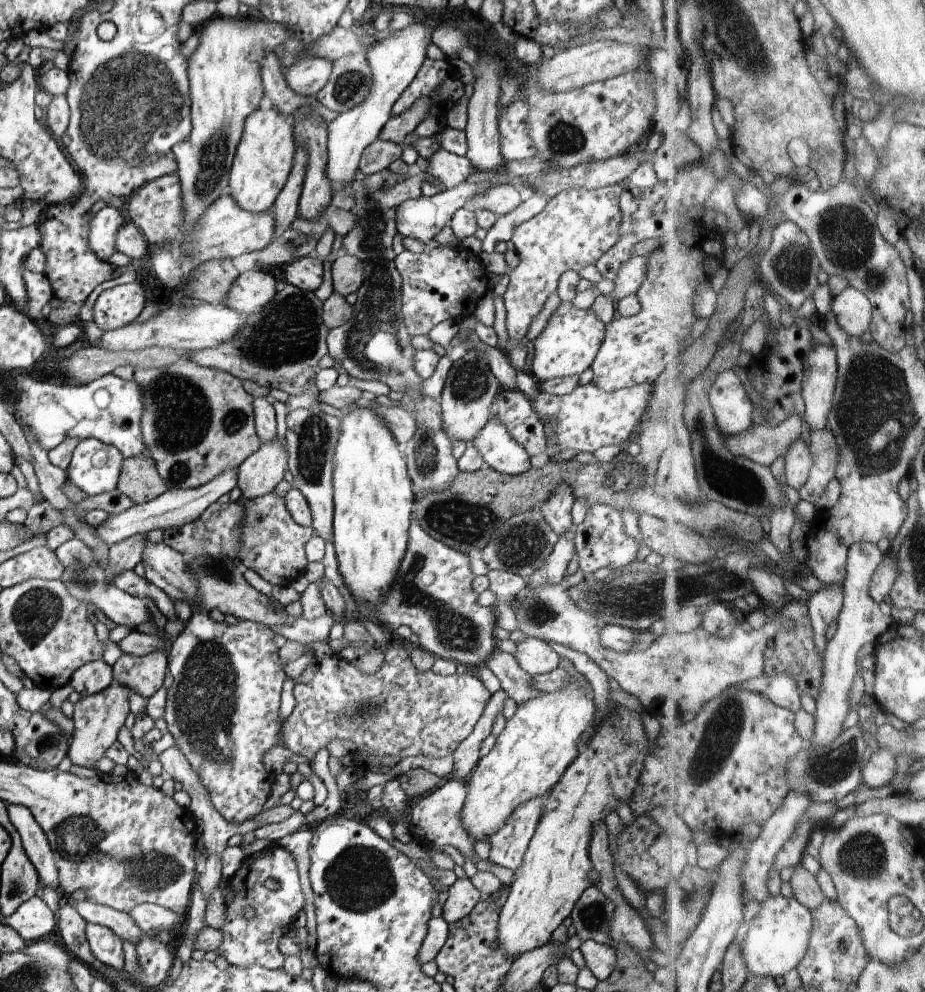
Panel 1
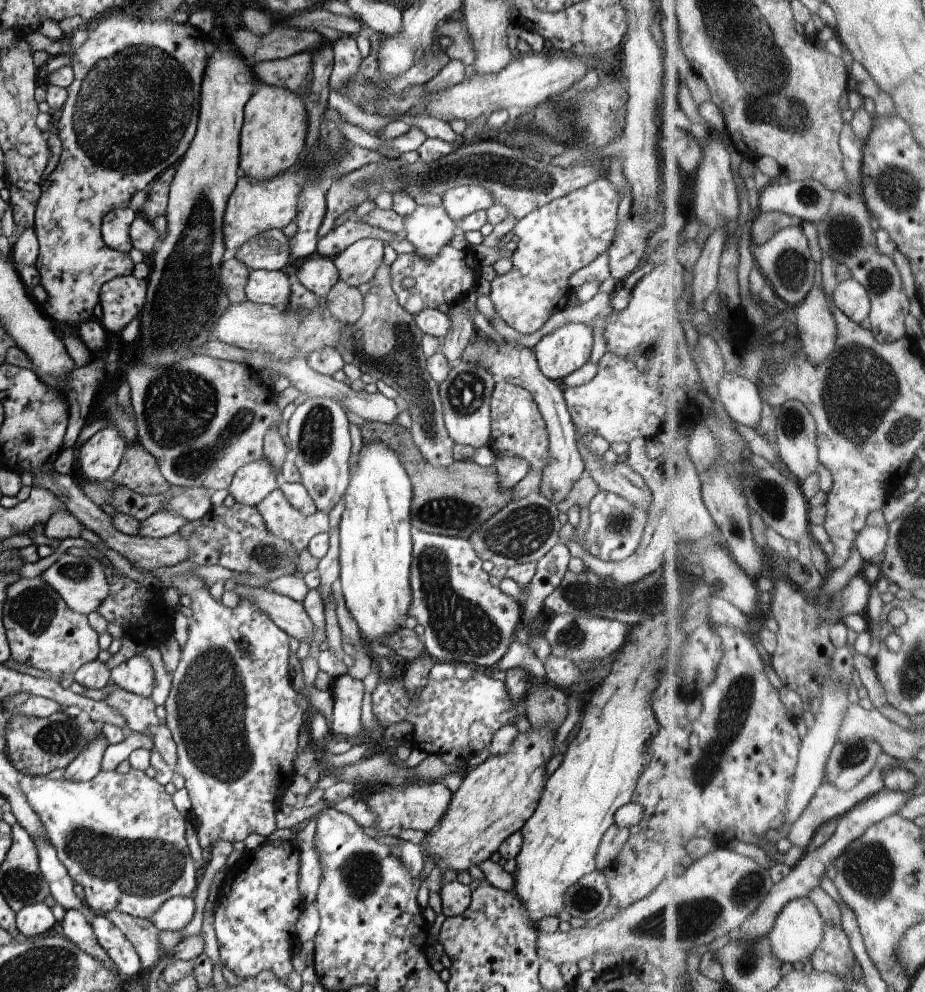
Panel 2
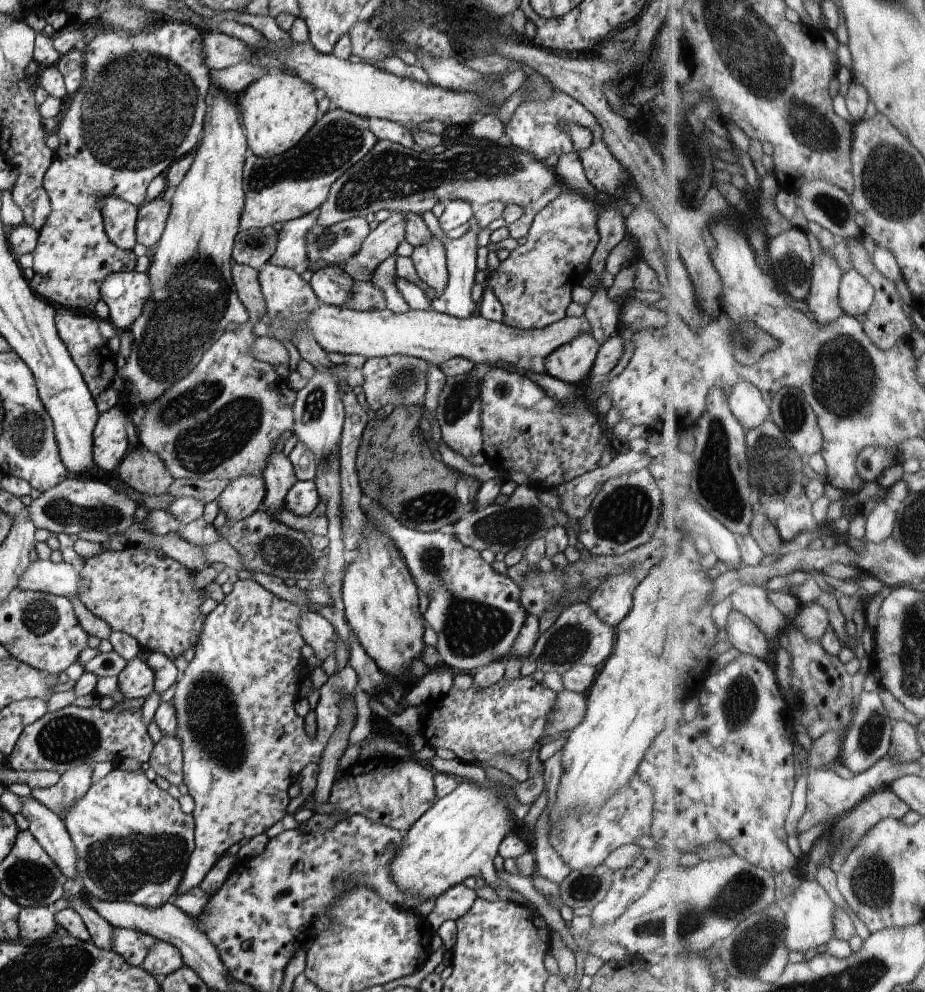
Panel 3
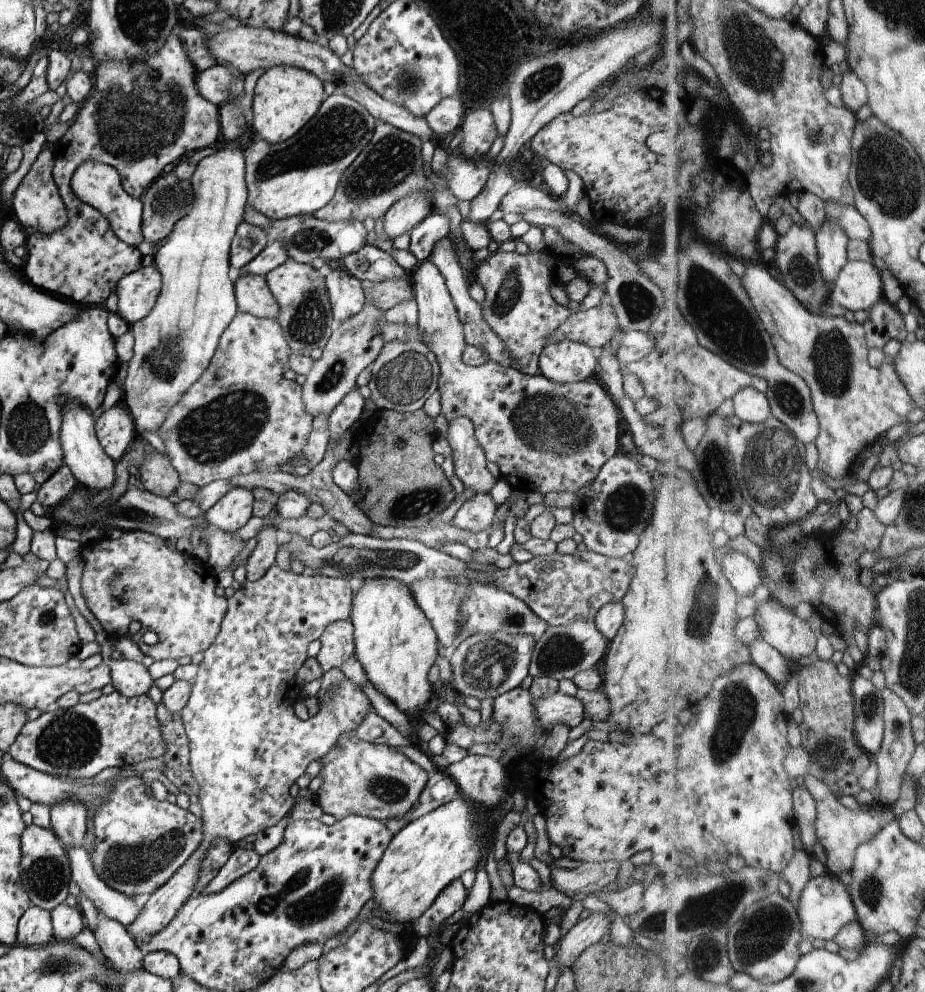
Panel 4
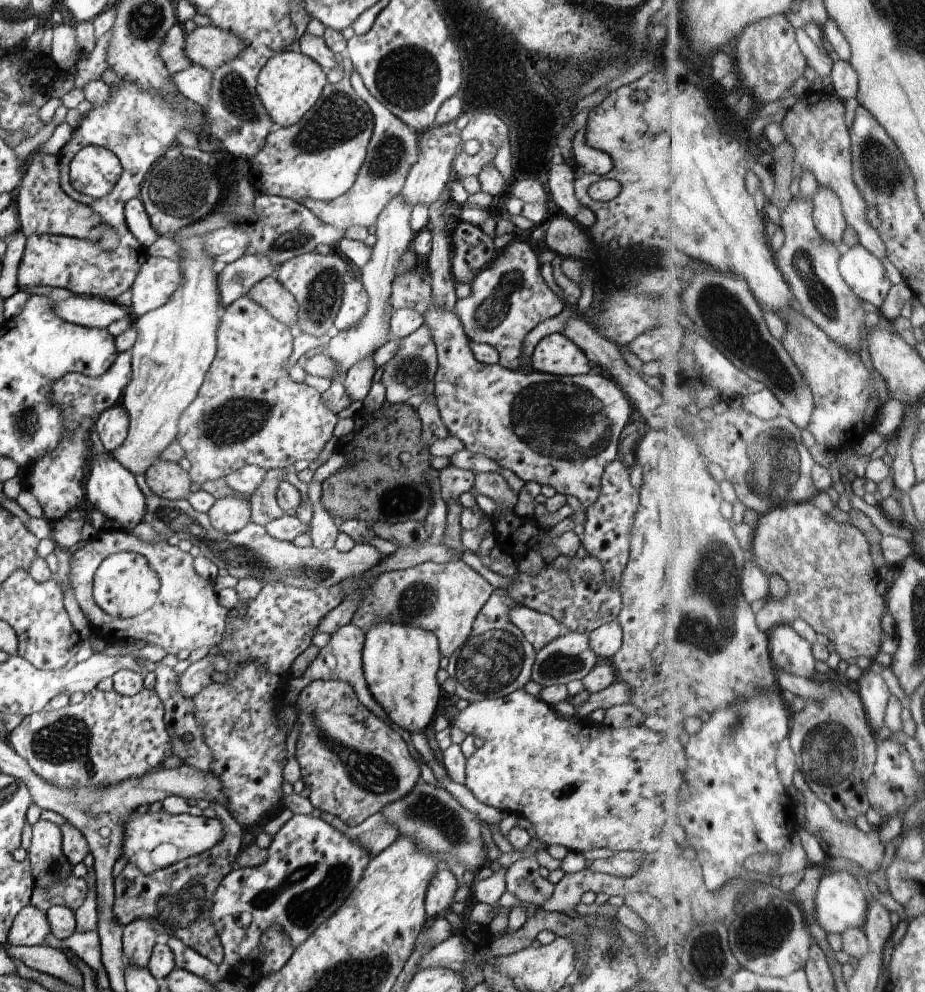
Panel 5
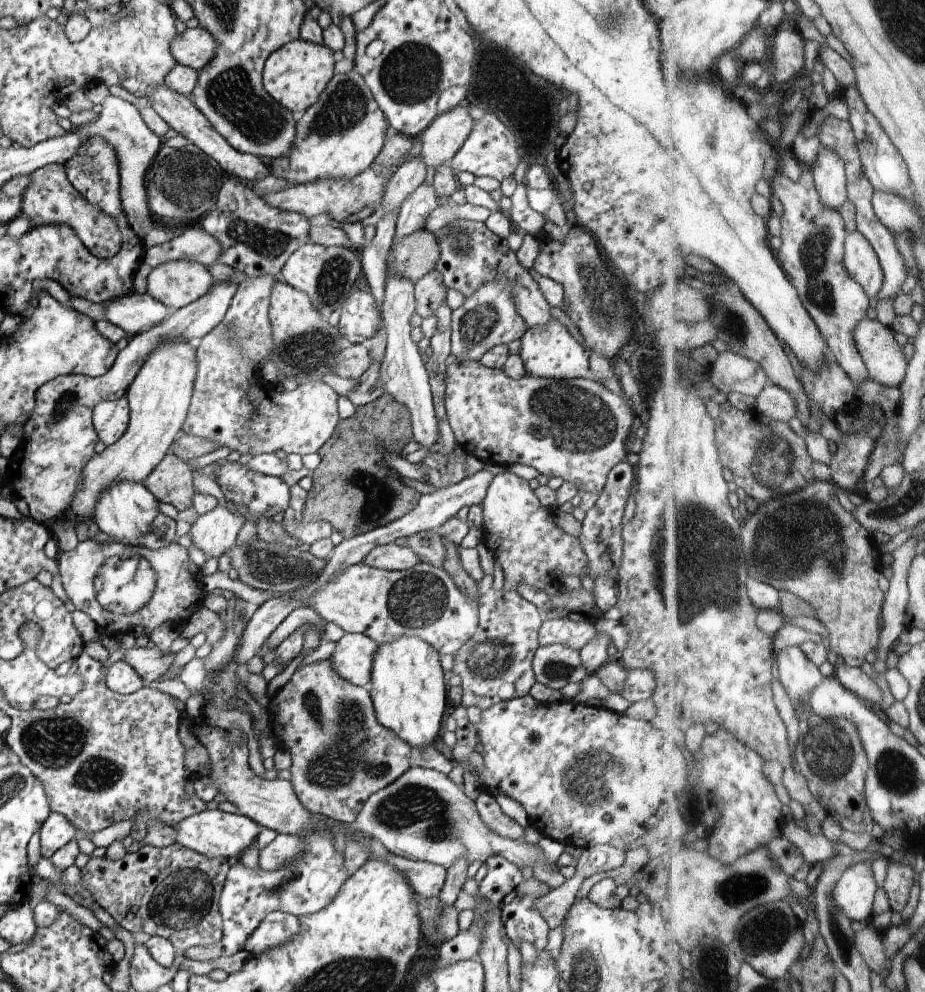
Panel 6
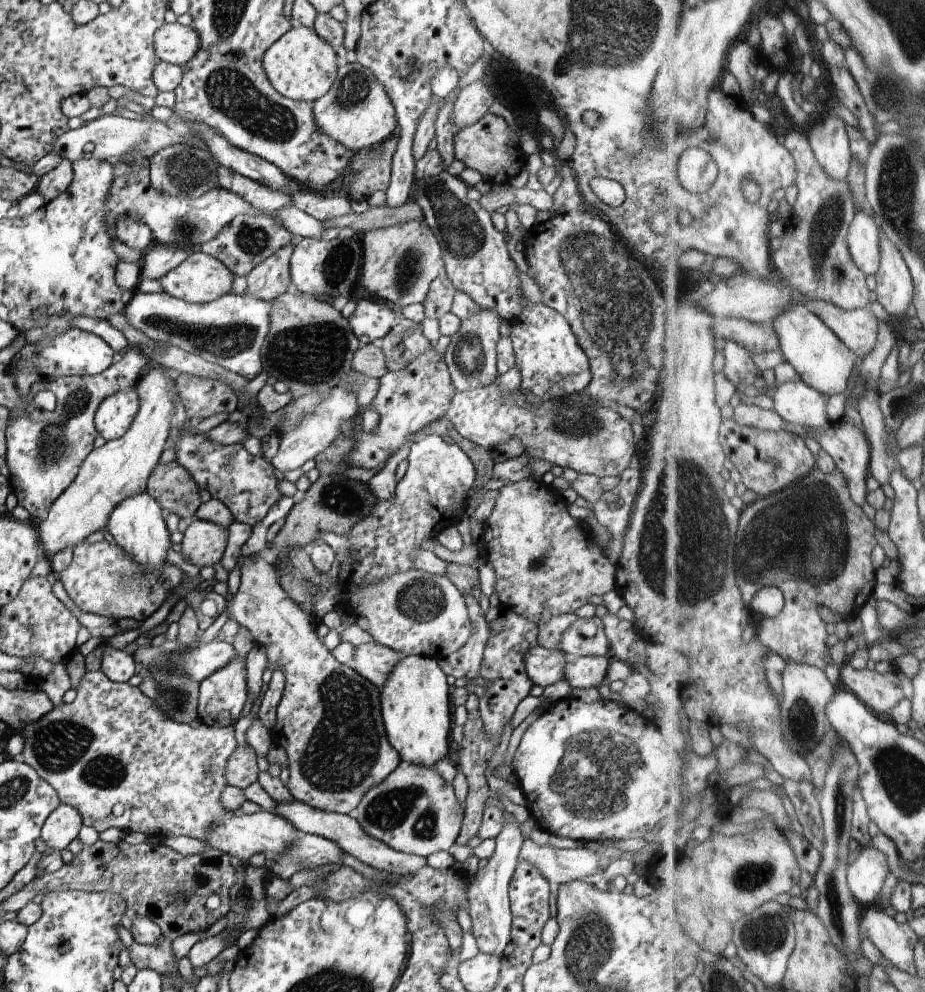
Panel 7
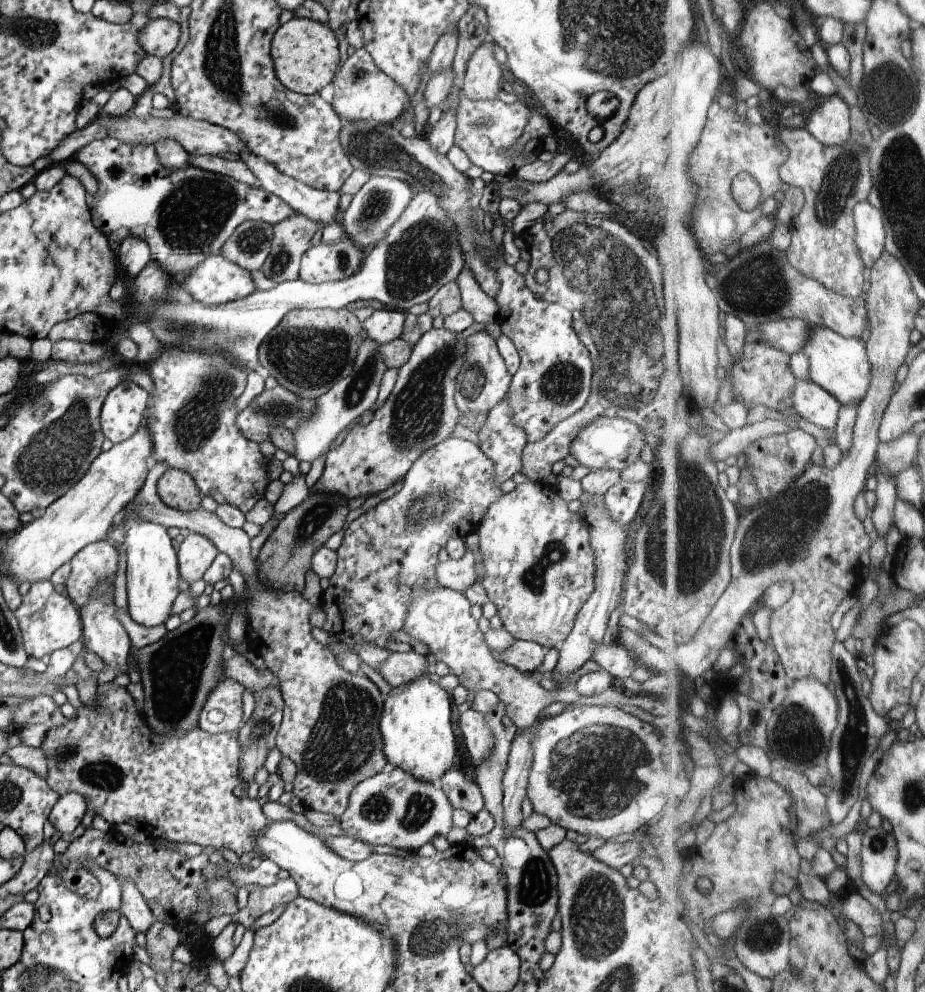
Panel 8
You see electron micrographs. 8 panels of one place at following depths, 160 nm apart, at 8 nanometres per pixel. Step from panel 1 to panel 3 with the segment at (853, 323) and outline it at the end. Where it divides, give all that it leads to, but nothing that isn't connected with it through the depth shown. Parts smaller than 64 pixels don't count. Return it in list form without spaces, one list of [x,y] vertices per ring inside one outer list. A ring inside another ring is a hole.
[[[858,267],[848,271],[843,278],[841,301],[848,314],[866,314],[875,305],[876,285]]]

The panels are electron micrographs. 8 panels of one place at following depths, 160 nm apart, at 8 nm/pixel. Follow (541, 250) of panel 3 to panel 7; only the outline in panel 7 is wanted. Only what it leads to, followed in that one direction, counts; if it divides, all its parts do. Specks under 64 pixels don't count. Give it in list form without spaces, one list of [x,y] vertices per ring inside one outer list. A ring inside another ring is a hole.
[[[492,308],[479,309],[467,319],[461,321],[460,328],[452,335],[451,342],[444,349],[445,361],[451,374],[451,381],[456,392],[485,387],[496,382],[500,374],[497,372],[497,342],[499,341],[502,319]]]

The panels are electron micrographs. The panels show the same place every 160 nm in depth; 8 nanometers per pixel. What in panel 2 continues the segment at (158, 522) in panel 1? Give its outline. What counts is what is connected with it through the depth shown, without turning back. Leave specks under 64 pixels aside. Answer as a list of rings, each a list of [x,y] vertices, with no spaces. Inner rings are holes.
[[[184,487],[184,492],[168,498],[160,512],[174,512],[188,522],[202,519],[211,508],[212,492],[203,487]]]

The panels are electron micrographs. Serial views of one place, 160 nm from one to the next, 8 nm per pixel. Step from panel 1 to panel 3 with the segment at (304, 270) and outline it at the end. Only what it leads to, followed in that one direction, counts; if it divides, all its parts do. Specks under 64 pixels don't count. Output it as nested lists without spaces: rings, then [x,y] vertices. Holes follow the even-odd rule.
[[[334,265],[313,273],[309,283],[320,302],[333,307],[344,307],[351,295],[355,280],[342,265]]]

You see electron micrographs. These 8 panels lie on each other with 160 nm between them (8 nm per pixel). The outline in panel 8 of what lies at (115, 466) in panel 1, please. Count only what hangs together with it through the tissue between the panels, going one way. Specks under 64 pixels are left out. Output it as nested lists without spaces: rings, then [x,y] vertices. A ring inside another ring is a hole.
[[[129,378],[122,379],[109,393],[103,402],[101,413],[101,429],[105,438],[116,443],[128,440],[143,424],[150,394]]]

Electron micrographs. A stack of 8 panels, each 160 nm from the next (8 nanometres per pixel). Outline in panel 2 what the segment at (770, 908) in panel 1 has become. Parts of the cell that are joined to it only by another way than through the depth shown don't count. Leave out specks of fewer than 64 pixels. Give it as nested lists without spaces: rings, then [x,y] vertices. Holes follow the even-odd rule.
[[[810,896],[798,898],[784,908],[776,922],[776,928],[770,934],[774,952],[786,963],[807,962],[822,946],[827,929],[827,919],[820,912],[818,904]]]

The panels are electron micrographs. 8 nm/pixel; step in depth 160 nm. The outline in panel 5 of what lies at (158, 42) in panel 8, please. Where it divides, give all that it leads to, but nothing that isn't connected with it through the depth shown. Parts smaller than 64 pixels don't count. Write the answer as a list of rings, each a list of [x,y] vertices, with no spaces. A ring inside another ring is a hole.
[[[214,25],[197,26],[186,34],[184,52],[194,65],[209,71],[236,59],[243,49],[239,37],[230,31],[223,31]]]

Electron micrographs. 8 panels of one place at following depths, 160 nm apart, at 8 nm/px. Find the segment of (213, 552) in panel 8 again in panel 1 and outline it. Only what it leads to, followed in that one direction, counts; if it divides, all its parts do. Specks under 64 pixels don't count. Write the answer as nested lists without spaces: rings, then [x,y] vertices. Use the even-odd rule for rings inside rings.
[[[277,436],[271,443],[261,444],[236,470],[237,486],[242,496],[240,500],[272,493],[289,470],[288,461],[286,439],[282,440]]]

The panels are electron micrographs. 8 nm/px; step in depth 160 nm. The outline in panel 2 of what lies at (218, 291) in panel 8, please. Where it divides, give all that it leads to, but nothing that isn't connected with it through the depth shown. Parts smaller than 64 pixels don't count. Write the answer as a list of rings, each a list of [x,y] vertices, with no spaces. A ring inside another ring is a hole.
[[[134,276],[114,278],[102,286],[99,293],[99,305],[102,308],[102,326],[118,336],[134,318],[139,317],[147,300],[147,280],[138,280]]]

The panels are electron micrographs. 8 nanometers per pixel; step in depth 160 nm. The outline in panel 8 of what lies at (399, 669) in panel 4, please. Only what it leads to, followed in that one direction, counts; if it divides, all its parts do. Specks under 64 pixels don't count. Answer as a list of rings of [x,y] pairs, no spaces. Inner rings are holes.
[[[431,669],[422,679],[395,687],[384,696],[380,732],[384,758],[391,767],[401,768],[420,782],[437,784],[456,766],[456,738],[450,720],[451,695],[438,685],[438,677]]]

